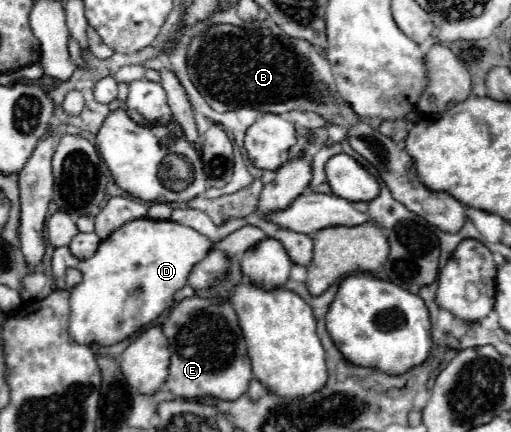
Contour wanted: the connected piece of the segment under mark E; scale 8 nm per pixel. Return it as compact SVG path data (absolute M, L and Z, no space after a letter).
M198 296L186 298L172 308L162 330L168 338L168 346L172 352L170 376L166 380L166 388L172 394L186 398L186 400L216 398L216 400L230 402L230 400L236 400L248 392L248 384L252 380L252 368L250 368L250 362L246 358L246 344L242 338L242 330L238 326L236 312L234 312L230 302L218 302L214 298L198 298Z

